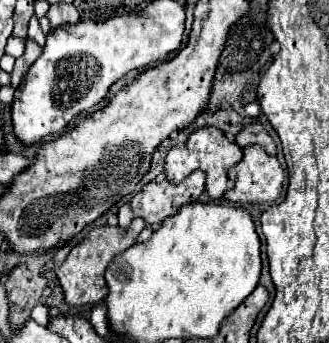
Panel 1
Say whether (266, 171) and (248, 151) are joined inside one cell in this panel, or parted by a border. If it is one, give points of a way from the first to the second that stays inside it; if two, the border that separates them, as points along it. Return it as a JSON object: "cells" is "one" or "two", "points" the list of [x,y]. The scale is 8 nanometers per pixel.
{"cells":"one","points":[[260,170]]}

